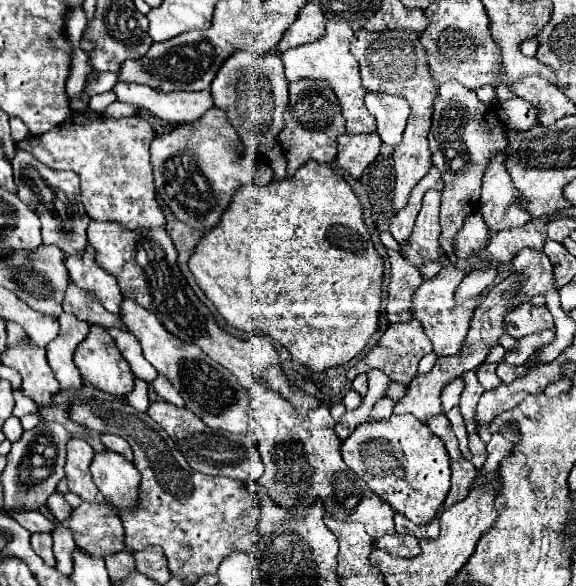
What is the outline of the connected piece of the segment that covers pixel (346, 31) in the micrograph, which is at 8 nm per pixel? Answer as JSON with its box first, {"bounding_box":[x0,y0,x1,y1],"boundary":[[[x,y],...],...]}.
{"bounding_box":[281,20,377,134],"boundary":[[[327,20],[325,22],[325,34],[317,42],[309,42],[303,46],[295,46],[287,52],[281,52],[281,60],[285,64],[285,76],[287,80],[297,78],[325,78],[331,82],[343,110],[343,118],[347,120],[347,132],[349,134],[377,134],[377,122],[375,118],[365,110],[365,88],[359,78],[359,62],[349,50],[351,38],[355,36],[353,28],[347,22],[341,20]]]}

